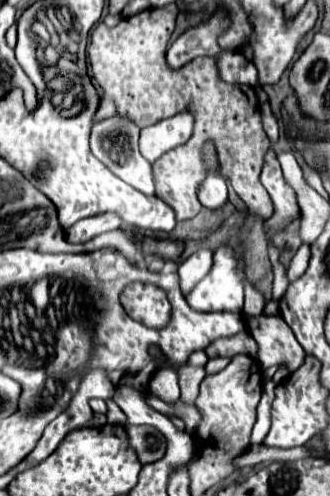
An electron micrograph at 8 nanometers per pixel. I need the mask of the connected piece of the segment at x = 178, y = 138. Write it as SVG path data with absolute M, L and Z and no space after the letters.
M180 113L140 131L140 153L154 163L160 155L182 145L192 135L192 115Z

